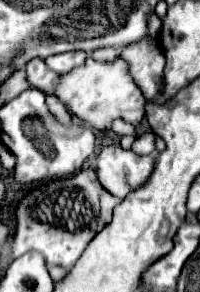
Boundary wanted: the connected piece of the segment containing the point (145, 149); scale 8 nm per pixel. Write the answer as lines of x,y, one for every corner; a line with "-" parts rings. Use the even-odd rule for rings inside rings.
144,133
142,137
138,137
132,145
132,151
138,155
154,155
156,147
154,147
154,133

